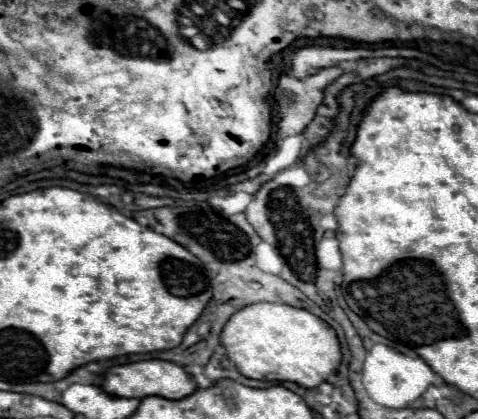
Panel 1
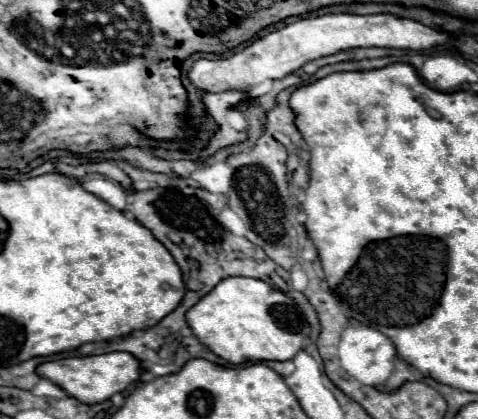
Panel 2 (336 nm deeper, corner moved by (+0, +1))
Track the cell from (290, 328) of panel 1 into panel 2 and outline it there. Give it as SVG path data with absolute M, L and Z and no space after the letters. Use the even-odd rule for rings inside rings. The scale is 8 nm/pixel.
M248 277L222 279L186 313L186 321L200 343L232 365L290 361L298 351L302 351L310 337L310 325L304 313L286 293L260 279Z

